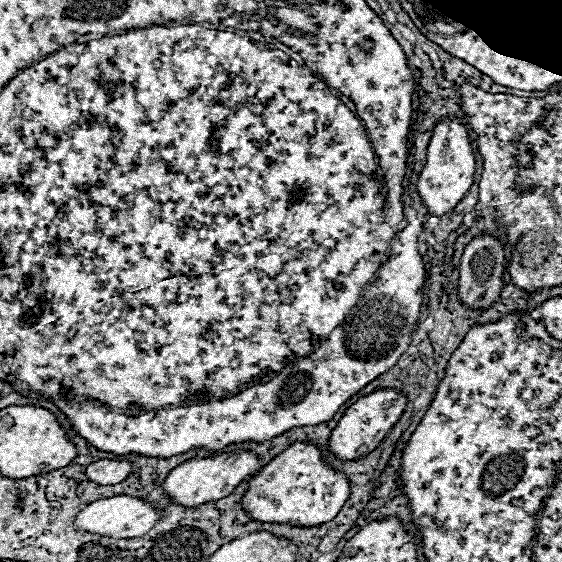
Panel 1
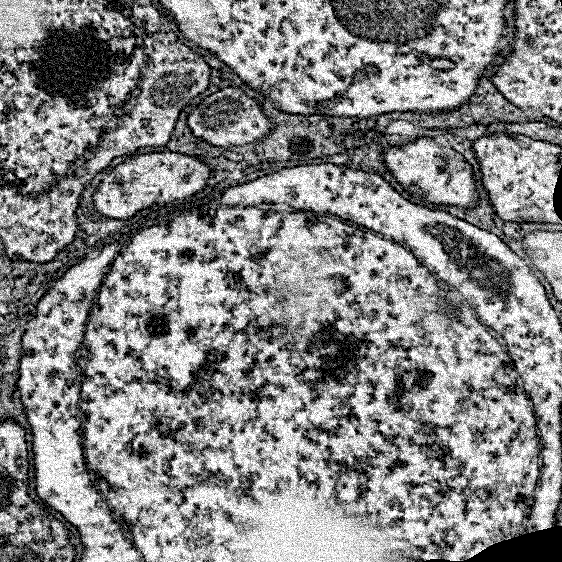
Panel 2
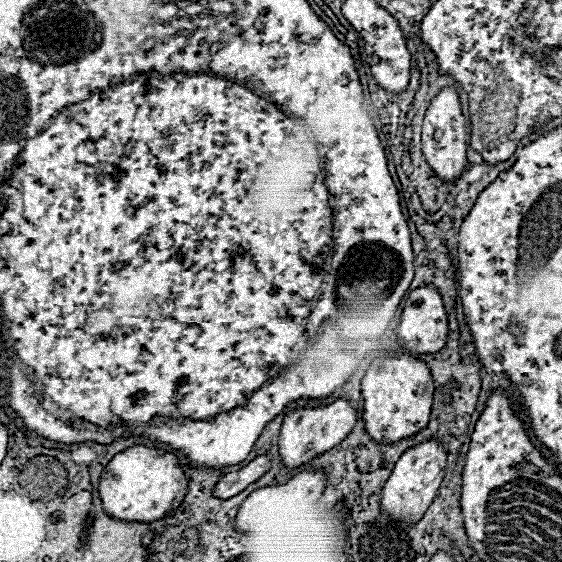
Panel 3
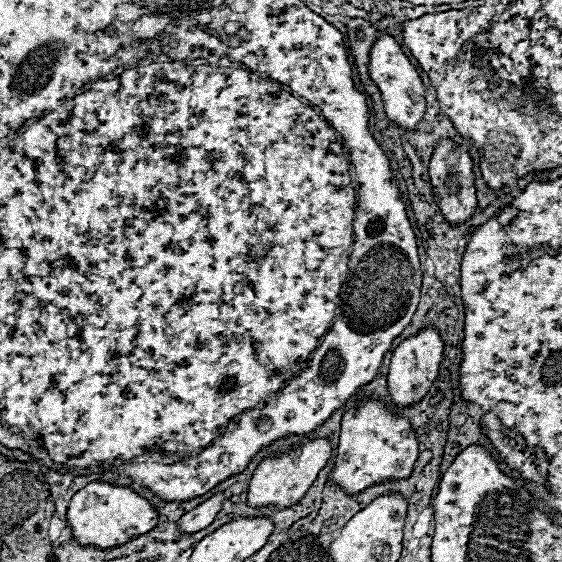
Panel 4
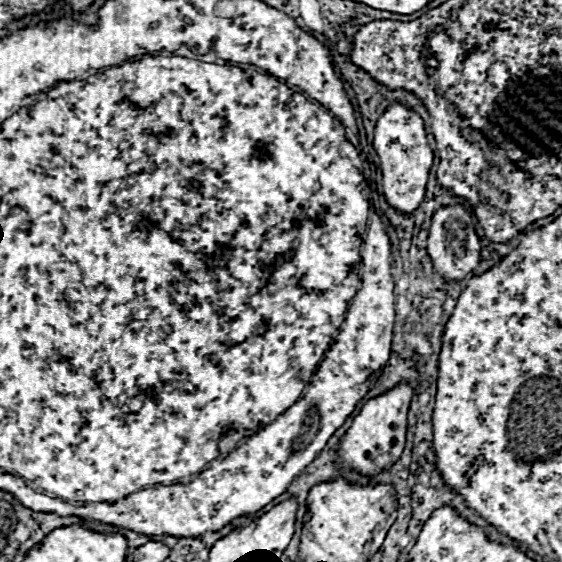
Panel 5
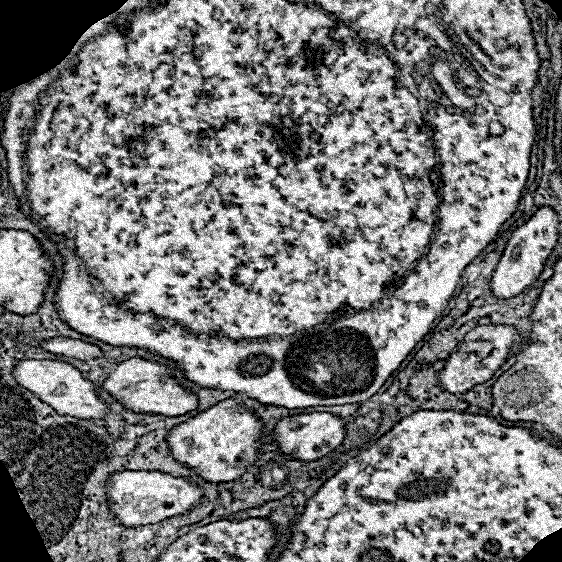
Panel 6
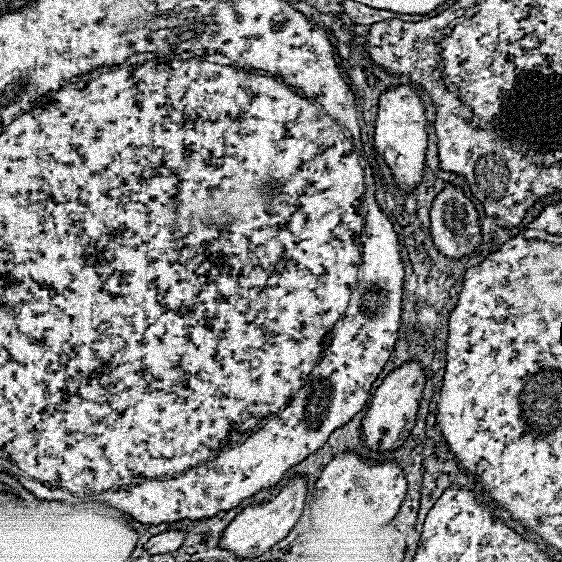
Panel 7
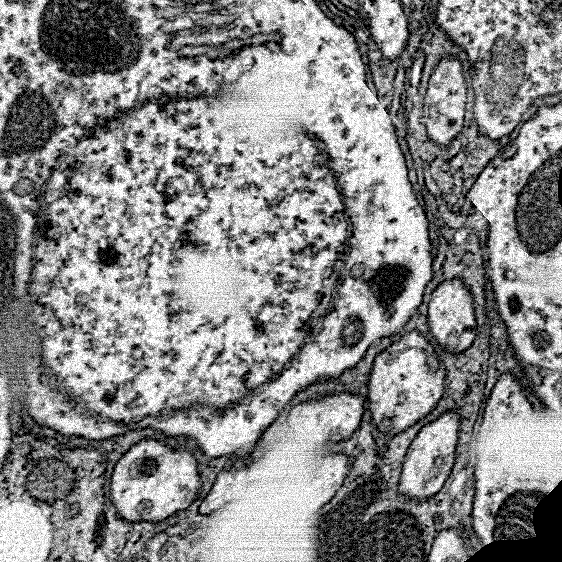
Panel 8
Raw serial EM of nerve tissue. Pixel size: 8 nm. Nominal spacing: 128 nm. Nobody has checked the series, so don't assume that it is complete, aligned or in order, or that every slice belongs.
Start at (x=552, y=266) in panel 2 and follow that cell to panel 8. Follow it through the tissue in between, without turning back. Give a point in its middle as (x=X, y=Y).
(x=334, y=416)

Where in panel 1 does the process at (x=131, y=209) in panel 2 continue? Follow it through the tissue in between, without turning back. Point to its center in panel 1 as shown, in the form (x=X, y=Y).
(x=445, y=180)

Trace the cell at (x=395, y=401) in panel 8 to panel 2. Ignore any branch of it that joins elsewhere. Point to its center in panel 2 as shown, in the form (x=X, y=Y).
(x=525, y=180)

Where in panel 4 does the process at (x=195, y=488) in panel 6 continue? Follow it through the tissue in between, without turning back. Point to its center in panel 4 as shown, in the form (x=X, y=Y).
(x=372, y=542)

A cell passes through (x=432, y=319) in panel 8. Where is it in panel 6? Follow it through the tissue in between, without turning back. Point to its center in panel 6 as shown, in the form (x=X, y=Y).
(x=310, y=437)

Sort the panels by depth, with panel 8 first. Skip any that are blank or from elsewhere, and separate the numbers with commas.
8, 3, 6, 4, 1, 7, 5, 2

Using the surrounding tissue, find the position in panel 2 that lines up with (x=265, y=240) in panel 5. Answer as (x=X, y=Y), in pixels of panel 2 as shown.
(x=244, y=304)

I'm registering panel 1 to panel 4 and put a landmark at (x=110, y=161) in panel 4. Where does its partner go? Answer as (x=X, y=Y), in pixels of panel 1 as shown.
(x=157, y=108)

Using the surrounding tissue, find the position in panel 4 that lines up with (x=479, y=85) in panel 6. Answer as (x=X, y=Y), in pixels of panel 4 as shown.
(x=227, y=7)

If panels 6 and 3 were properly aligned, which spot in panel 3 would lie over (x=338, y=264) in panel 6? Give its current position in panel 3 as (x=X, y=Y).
(x=288, y=223)

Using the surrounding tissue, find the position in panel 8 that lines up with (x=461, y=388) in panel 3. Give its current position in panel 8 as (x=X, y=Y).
(x=462, y=398)

